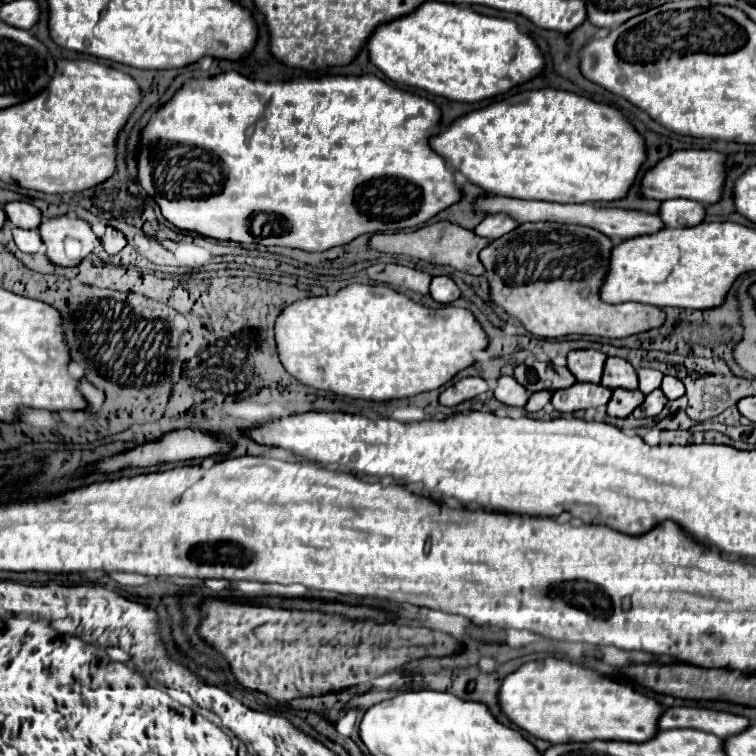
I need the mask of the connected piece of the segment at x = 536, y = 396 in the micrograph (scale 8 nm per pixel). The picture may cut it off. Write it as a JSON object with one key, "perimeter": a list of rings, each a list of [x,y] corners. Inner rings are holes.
{"perimeter":[[[538,391],[538,393],[532,393],[524,409],[530,411],[530,413],[536,413],[536,411],[544,409],[544,405],[546,405],[550,399],[552,399],[552,391]]]}

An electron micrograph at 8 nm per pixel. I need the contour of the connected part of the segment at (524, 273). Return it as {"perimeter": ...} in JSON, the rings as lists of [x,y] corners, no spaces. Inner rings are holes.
{"perimeter":[[[522,223],[518,231],[510,231],[482,249],[480,261],[486,267],[492,301],[520,319],[536,337],[630,337],[662,327],[666,313],[654,305],[610,305],[600,299],[600,283],[604,283],[604,275],[608,273],[612,247],[610,237],[582,225]]]}

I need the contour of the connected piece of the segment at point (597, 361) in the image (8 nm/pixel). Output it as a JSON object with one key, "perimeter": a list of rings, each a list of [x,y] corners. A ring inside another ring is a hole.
{"perimeter":[[[594,349],[568,353],[568,369],[578,381],[600,383],[604,361],[606,361],[606,355],[600,351],[594,351]]]}

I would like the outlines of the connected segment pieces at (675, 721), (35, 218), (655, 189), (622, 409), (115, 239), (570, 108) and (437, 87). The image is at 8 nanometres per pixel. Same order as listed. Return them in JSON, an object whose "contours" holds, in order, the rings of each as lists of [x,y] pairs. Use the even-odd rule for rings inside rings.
{"contours":[[[[670,707],[664,711],[658,725],[660,725],[660,731],[700,729],[706,733],[714,733],[722,739],[728,739],[732,735],[738,735],[740,731],[746,731],[750,721],[740,715],[702,709],[702,707]]],[[[12,201],[12,203],[6,203],[2,209],[6,213],[6,219],[14,227],[36,229],[40,225],[40,209],[36,209],[26,201]]],[[[682,149],[682,151],[674,151],[672,155],[668,155],[666,159],[662,159],[654,169],[650,169],[644,179],[642,179],[642,193],[650,199],[692,199],[692,201],[700,201],[704,205],[712,205],[718,203],[722,199],[724,193],[724,185],[726,185],[726,175],[728,175],[728,167],[726,167],[726,155],[712,151],[712,149]]],[[[614,389],[612,399],[608,401],[608,415],[610,417],[628,417],[636,407],[640,407],[644,401],[644,393],[634,389]]],[[[106,227],[106,233],[104,233],[104,237],[102,237],[100,241],[102,241],[102,247],[104,247],[104,251],[106,251],[108,255],[116,255],[116,253],[122,251],[124,245],[126,245],[124,235],[122,235],[120,231],[116,231],[114,227]]],[[[558,89],[524,91],[472,111],[432,137],[430,147],[486,193],[556,203],[610,203],[624,199],[646,161],[642,135],[618,109]]],[[[426,1],[414,13],[404,19],[390,21],[370,37],[368,41],[370,61],[392,81],[408,87],[424,89],[432,95],[446,97],[450,101],[478,103],[496,95],[508,93],[512,87],[518,87],[544,71],[544,55],[538,45],[518,29],[514,21],[486,17],[472,11],[468,5],[450,5],[442,1]]]]}

